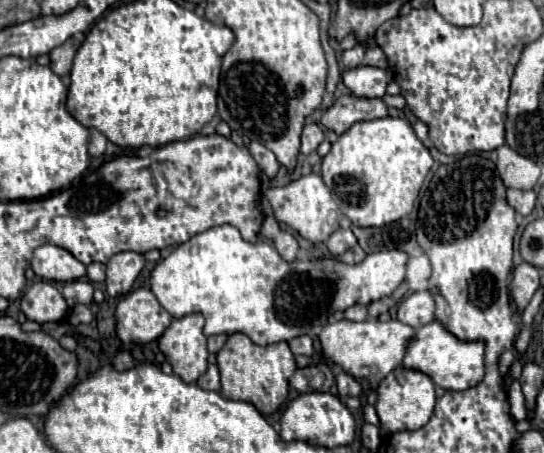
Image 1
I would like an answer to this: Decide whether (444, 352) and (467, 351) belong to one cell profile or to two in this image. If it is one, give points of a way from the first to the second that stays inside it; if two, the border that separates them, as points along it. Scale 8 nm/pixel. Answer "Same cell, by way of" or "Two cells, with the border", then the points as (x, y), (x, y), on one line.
Same cell, by way of (455, 348)

